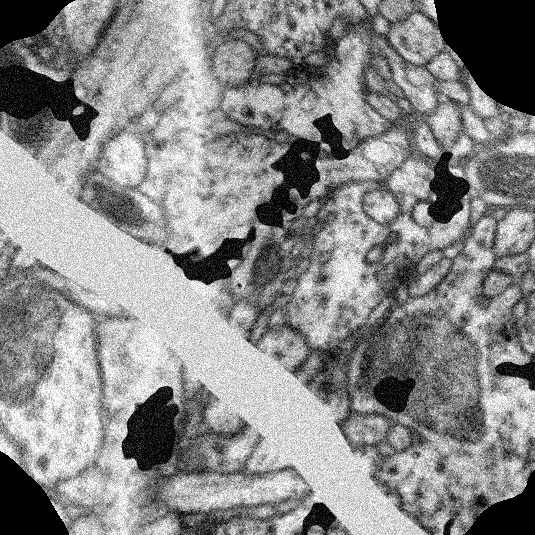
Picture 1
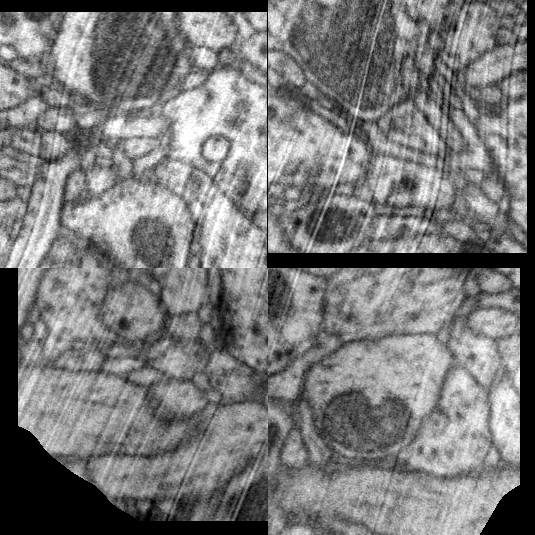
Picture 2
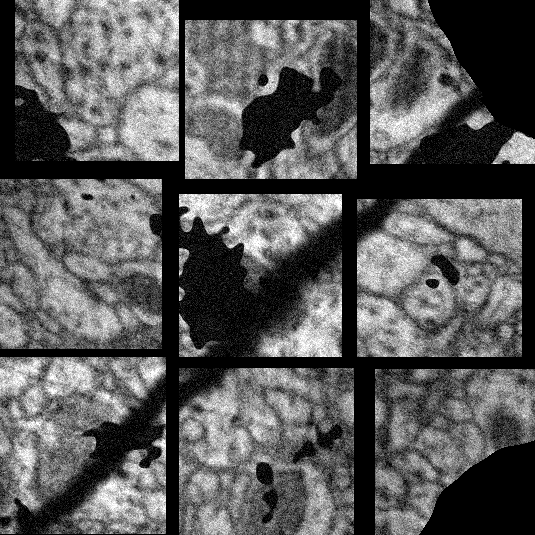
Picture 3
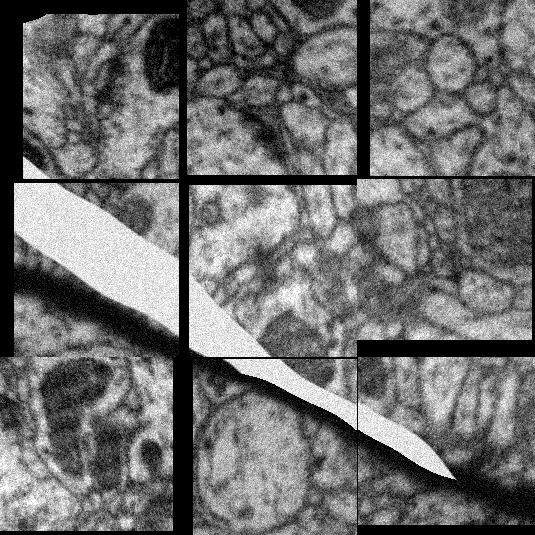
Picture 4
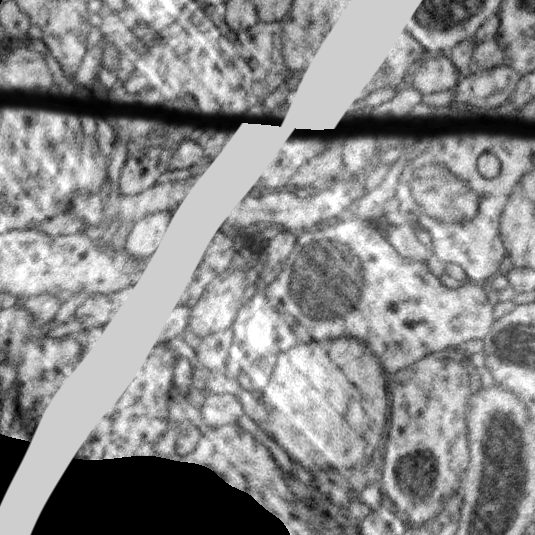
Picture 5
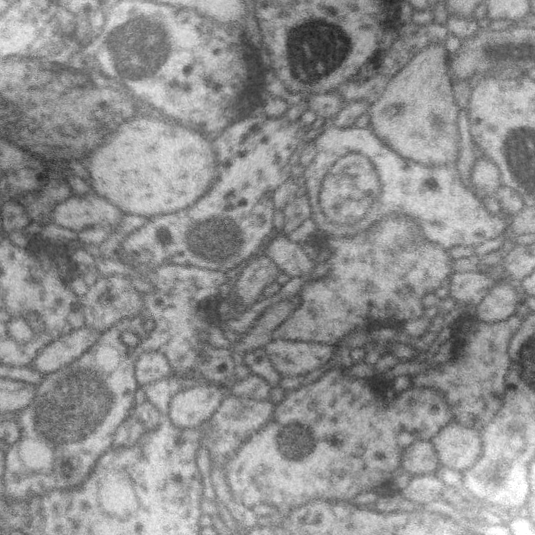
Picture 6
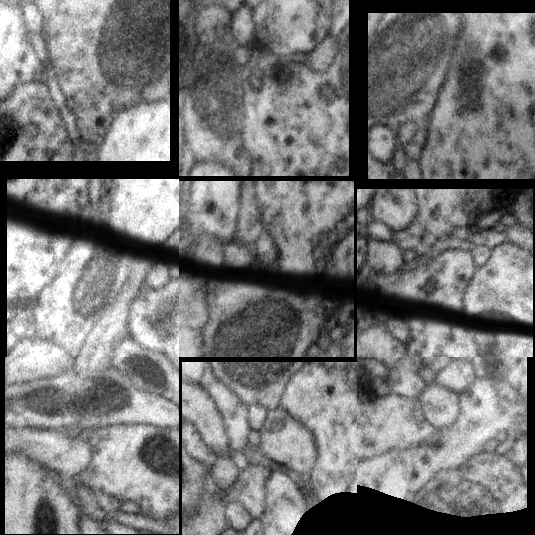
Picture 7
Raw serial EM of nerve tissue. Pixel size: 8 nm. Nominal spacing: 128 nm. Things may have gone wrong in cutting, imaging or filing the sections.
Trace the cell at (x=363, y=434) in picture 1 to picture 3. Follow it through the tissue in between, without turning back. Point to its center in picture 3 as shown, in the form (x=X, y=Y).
(x=5, y=325)

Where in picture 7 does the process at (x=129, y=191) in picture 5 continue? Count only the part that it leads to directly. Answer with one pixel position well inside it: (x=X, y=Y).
(x=398, y=204)

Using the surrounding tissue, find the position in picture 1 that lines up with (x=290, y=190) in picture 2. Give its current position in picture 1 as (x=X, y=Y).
(x=318, y=243)

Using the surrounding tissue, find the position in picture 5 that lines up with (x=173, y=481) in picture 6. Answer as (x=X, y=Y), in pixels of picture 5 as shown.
(x=83, y=149)

